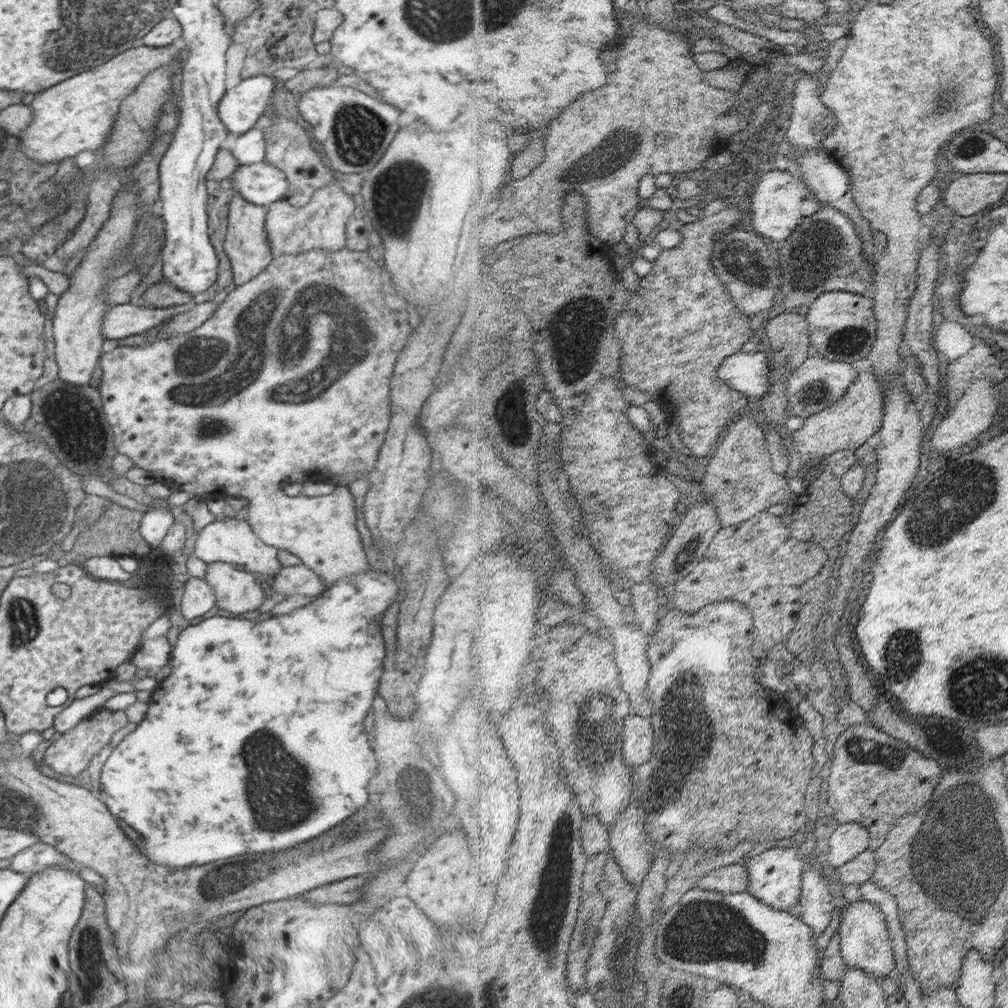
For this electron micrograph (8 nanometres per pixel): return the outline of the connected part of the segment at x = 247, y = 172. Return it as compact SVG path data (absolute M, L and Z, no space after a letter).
M263 161L240 164L231 179L232 189L245 201L257 205L280 201L288 192L289 184L284 173Z

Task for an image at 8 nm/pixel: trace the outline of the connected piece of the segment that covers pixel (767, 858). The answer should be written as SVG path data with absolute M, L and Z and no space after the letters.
M776 848L770 852L764 852L762 856L750 859L747 864L750 871L750 891L760 900L771 904L774 908L784 911L799 909L803 892L804 875L808 864L802 858L802 852L796 848Z

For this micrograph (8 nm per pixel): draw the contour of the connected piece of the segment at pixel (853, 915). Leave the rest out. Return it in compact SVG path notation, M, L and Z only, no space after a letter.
M860 900L849 902L848 905L847 908L842 908L843 920L839 928L840 936L843 938L841 942L843 956L847 965L872 973L880 982L887 976L895 976L896 954L886 914L876 902Z

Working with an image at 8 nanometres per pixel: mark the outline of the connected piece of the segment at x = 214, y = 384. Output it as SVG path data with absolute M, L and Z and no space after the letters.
M344 248L344 249L343 249L343 250L342 250L342 251L339 251L339 252L336 252L336 253L332 253L332 254L325 254L325 253L322 253L322 252L321 252L321 251L320 251L320 250L316 250L316 251L306 251L306 252L300 252L300 254L299 254L299 255L279 255L279 256L278 256L278 257L274 257L274 259L273 259L273 261L272 261L272 262L271 262L271 263L270 263L270 264L269 264L269 265L268 265L268 266L267 266L267 267L266 267L266 268L265 268L265 269L264 269L264 270L262 270L262 271L261 271L261 273L260 273L260 274L259 274L259 275L258 275L258 276L254 276L254 277L253 277L253 278L251 278L251 279L250 279L250 280L249 280L249 281L248 281L248 282L247 282L247 283L246 283L246 284L242 284L242 285L238 285L238 286L237 286L237 287L236 287L236 288L235 288L235 289L234 289L234 290L233 290L233 291L232 291L232 292L230 292L230 293L229 293L229 294L228 294L228 296L227 296L227 297L226 297L226 298L225 298L225 300L224 300L224 301L222 301L222 302L221 302L221 304L220 304L220 305L219 305L219 307L218 307L218 308L217 308L217 309L216 309L216 310L215 310L215 311L214 311L214 312L213 312L213 313L212 313L212 316L211 316L211 317L210 317L210 318L209 318L209 319L208 319L208 320L207 320L207 321L206 321L206 322L204 322L204 323L203 323L203 324L202 324L202 325L200 325L200 327L199 327L199 328L196 328L196 329L195 329L195 330L194 330L194 331L190 331L190 333L184 333L184 334L176 334L176 337L172 337L172 338L170 338L170 339L162 339L162 340L158 340L158 341L154 341L154 342L152 342L152 343L149 343L149 344L148 344L148 345L145 345L145 346L136 346L136 347L128 347L128 346L124 346L124 347L116 347L116 348L112 348L112 349L111 349L111 350L109 350L109 349L106 349L106 350L105 350L105 351L103 351L103 354L102 354L102 356L101 356L101 358L100 358L100 359L99 359L99 365L98 365L98 366L99 366L99 367L100 367L100 369L102 369L102 379L101 379L101 380L102 380L102 381L101 381L101 384L100 384L100 385L99 385L99 394L100 394L100 400L101 400L101 401L102 401L102 406L104 406L104 408L102 408L102 410L104 410L104 414L106 414L106 420L108 420L108 424L110 424L110 428L112 428L112 432L114 432L114 446L115 446L115 449L116 449L116 450L117 450L117 452L118 452L118 453L120 453L120 454L126 454L126 456L129 456L129 457L130 457L130 460L132 460L132 462L133 462L133 464L134 464L134 465L135 465L135 466L136 466L136 467L139 467L139 468L141 468L141 469L144 469L144 470L145 470L145 471L148 471L148 473L150 473L150 479L152 479L152 480L153 480L153 481L154 481L154 483L163 483L163 484L164 484L164 485L168 485L168 486L170 486L170 487L171 487L171 489L172 489L172 490L174 490L174 491L180 491L180 490L181 490L181 491L182 491L182 492L192 492L192 494L195 494L195 495L196 495L196 496L197 496L197 497L198 497L198 498L200 498L200 499L201 499L201 500L203 500L203 499L205 499L205 498L207 498L207 497L209 497L209 498L223 498L223 497L224 497L224 496L225 496L225 495L226 495L226 494L227 494L227 495L235 495L235 496L243 496L243 497L244 497L244 498L247 498L247 500L248 500L248 504L247 504L247 505L248 505L248 515L246 515L246 517L245 517L245 518L244 518L244 520L245 520L245 521L246 521L246 522L247 522L247 523L248 523L248 524L249 524L249 525L250 525L250 526L251 526L251 529L252 529L252 530L253 530L253 531L254 531L254 532L255 532L255 533L256 533L256 534L257 534L257 535L258 535L258 536L259 536L259 537L260 537L260 540L263 540L263 541L264 541L264 542L265 542L265 543L266 543L266 544L269 544L269 545L270 545L270 546L274 546L274 547L276 547L276 548L277 548L277 549L280 549L280 548L281 548L281 549L282 549L282 550L287 550L287 551L288 551L288 552L291 552L291 553L292 553L292 554L295 554L295 555L296 555L296 556L297 556L297 557L298 557L298 558L299 558L299 559L300 559L300 560L301 560L301 561L302 561L302 562L303 562L303 564L304 564L304 565L306 565L306 566L308 566L308 567L309 567L309 569L310 569L310 570L312 570L312 571L313 571L313 573L315 573L315 574L316 574L316 575L317 575L317 576L318 576L318 577L320 577L320 579L322 579L322 581L324 581L324 583L325 583L325 588L324 588L324 590L323 590L323 593L319 593L319 594L318 594L318 595L315 595L315 596L314 596L314 597L313 597L313 596L300 596L300 594L297 594L297 595L296 595L296 596L291 596L291 597L288 597L288 598L284 598L284 599L283 599L283 600L282 600L282 601L281 601L281 602L279 602L279 603L276 603L276 605L275 605L275 606L274 606L274 607L273 607L273 608L272 608L272 609L271 609L271 612L270 612L270 613L271 613L271 614L272 614L272 615L273 615L273 616L280 616L280 615L284 615L284 614L287 614L287 613L290 613L290 612L292 612L292 611L294 611L294 610L295 610L295 609L297 609L297 608L299 608L299 607L304 607L304 605L309 605L309 604L310 604L310 603L312 603L312 601L316 601L316 599L318 599L318 597L321 597L321 596L322 596L322 595L323 595L323 594L324 594L324 591L325 591L325 592L326 592L326 591L328 591L328 589L330 589L330 587L332 587L332 585L334 585L334 583L335 583L335 582L336 582L336 581L340 581L340 579L342 579L342 578L346 578L346 577L351 577L351 576L352 576L352 575L353 575L353 574L360 574L360 573L362 573L362 572L366 572L366 571L367 571L367 570L369 570L369 569L370 569L370 567L369 567L369 565L368 565L368 559L366 559L366 552L365 552L365 551L364 551L364 547L362 547L362 541L361 541L361 540L360 540L360 533L358 533L358 530L357 530L357 529L356 529L356 517L357 517L357 513L356 513L356 510L355 510L355 507L356 507L356 498L354 498L354 496L353 496L353 495L352 495L352 494L351 494L351 493L350 493L350 483L349 483L349 484L346 484L346 486L338 486L338 487L336 487L336 485L332 485L332 486L334 486L334 488L335 488L335 491L334 491L334 492L332 492L332 494L322 494L322 496L304 496L304 495L302 495L302 494L300 494L300 495L298 495L298 496L288 496L288 495L287 495L287 494L286 494L286 493L285 493L285 492L284 492L284 491L283 491L283 488L284 488L284 485L286 485L286 484L290 484L290 482L292 482L292 483L294 483L294 482L297 482L297 481L299 481L299 482L301 482L301 483L303 483L303 482L304 482L304 483L312 483L312 482L326 482L326 483L329 483L329 482L330 482L330 480L328 480L328 479L327 479L327 478L350 478L350 476L354 476L354 477L356 477L356 478L364 478L364 477L367 477L367 476L368 476L368 474L370 474L370 471L371 471L371 470L372 470L372 469L374 469L374 468L375 468L375 464L376 464L376 463L377 463L377 460L378 460L378 459L379 459L379 450L380 450L380 448L381 448L381 446L382 446L382 445L383 445L383 444L384 444L384 443L385 443L385 436L386 436L386 435L387 435L387 429L388 429L388 428L389 428L389 423L390 423L390 420L391 420L391 404L390 404L390 390L389 390L389 388L390 388L390 385L389 385L389 384L390 384L390 382L391 382L391 379L392 379L392 374L393 374L393 371L394 371L394 366L395 366L395 364L396 364L396 362L397 362L397 360L398 360L398 359L400 359L400 358L401 358L401 356L402 356L402 352L403 352L403 351L404 351L404 350L405 350L405 348L406 348L406 345L407 345L407 340L408 340L408 336L409 336L409 335L410 335L410 332L411 332L411 325L410 325L410 322L409 322L409 320L410 320L410 319L409 319L409 318L410 318L410 316L411 316L411 314L412 314L412 311L411 311L411 308L410 308L410 306L411 306L411 303L410 303L410 302L409 302L409 301L408 301L408 300L406 300L406 299L405 299L405 298L404 298L404 297L403 297L403 296L400 296L400 295L399 295L399 294L397 294L397 293L396 293L396 290L395 290L395 287L394 287L394 286L393 286L393 281L392 281L392 280L391 280L391 274L390 274L390 273L389 273L389 272L388 272L388 269L387 269L387 267L386 267L386 266L380 266L380 264L378 264L378 262L377 262L377 261L376 261L376 260L373 260L373 259L372 259L372 257L370 257L370 255L369 255L369 254L368 254L368 251L367 251L367 250L366 250L366 251L350 251L350 250L348 250L348 249L346 249L346 248Z

